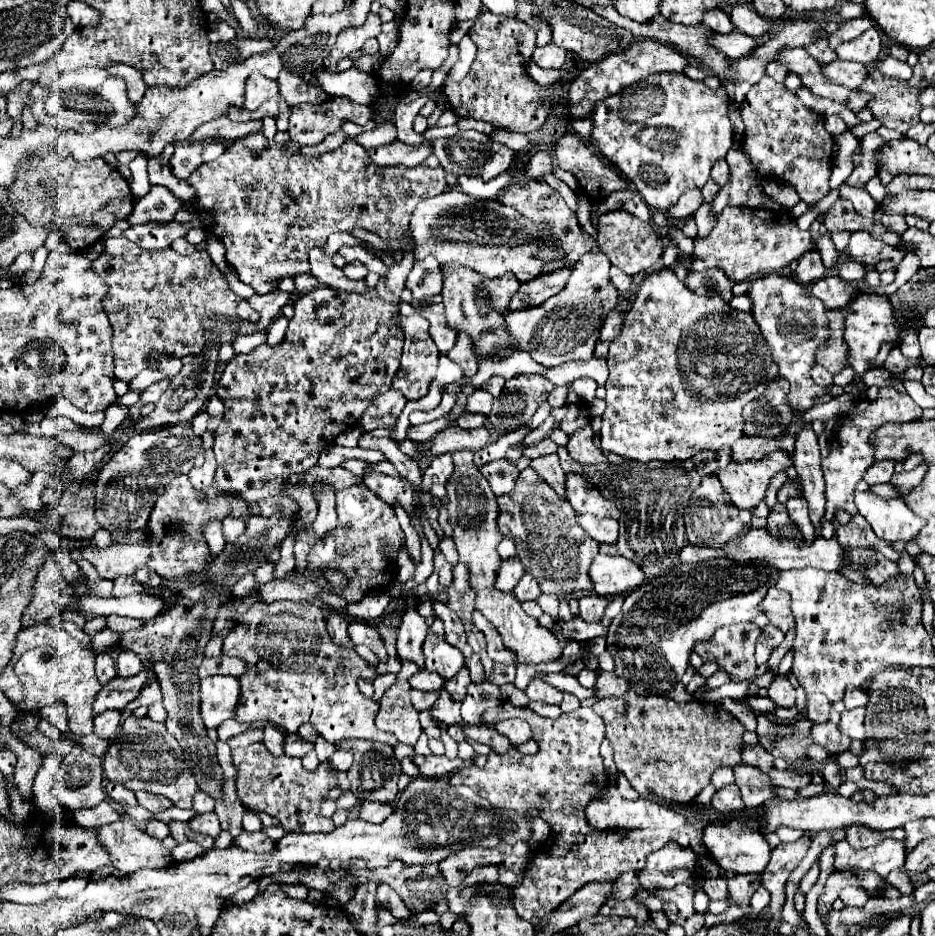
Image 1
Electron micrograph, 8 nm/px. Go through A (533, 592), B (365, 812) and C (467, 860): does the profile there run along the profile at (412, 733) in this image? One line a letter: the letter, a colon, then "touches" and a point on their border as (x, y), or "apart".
A: apart
B: apart
C: apart

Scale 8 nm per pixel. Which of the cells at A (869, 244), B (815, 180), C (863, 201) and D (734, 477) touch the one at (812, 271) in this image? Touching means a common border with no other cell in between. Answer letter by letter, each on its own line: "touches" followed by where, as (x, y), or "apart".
A: apart
B: apart
C: apart
D: apart

